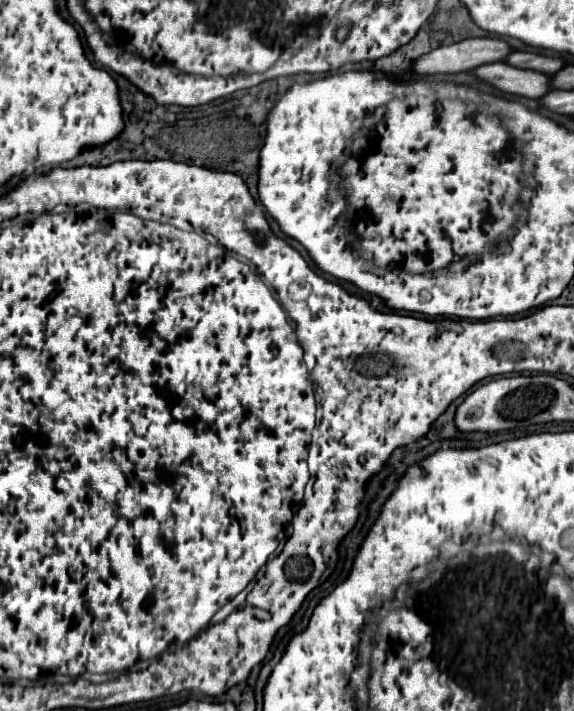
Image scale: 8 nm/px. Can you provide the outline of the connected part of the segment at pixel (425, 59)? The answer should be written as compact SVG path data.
M491 37L465 39L461 43L443 45L431 53L419 57L415 61L415 71L421 75L471 71L485 63L505 61L509 51L513 51L513 47L509 43L505 43L503 39L491 39Z

